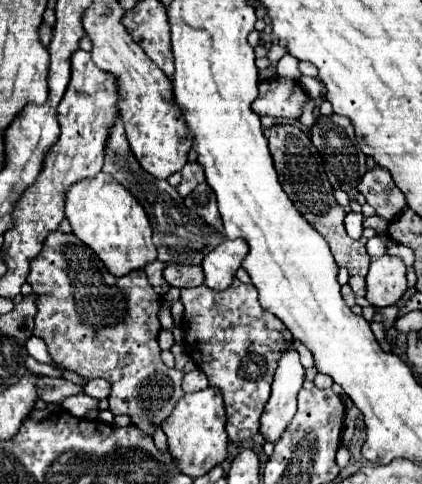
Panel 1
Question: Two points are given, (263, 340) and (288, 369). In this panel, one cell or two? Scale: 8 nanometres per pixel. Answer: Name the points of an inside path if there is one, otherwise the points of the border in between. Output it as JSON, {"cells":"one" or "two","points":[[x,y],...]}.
{"cells":"two","points":[[259,431],[259,420],[271,395],[271,386],[277,364],[279,364],[285,350],[289,349],[290,345],[293,345]]}

